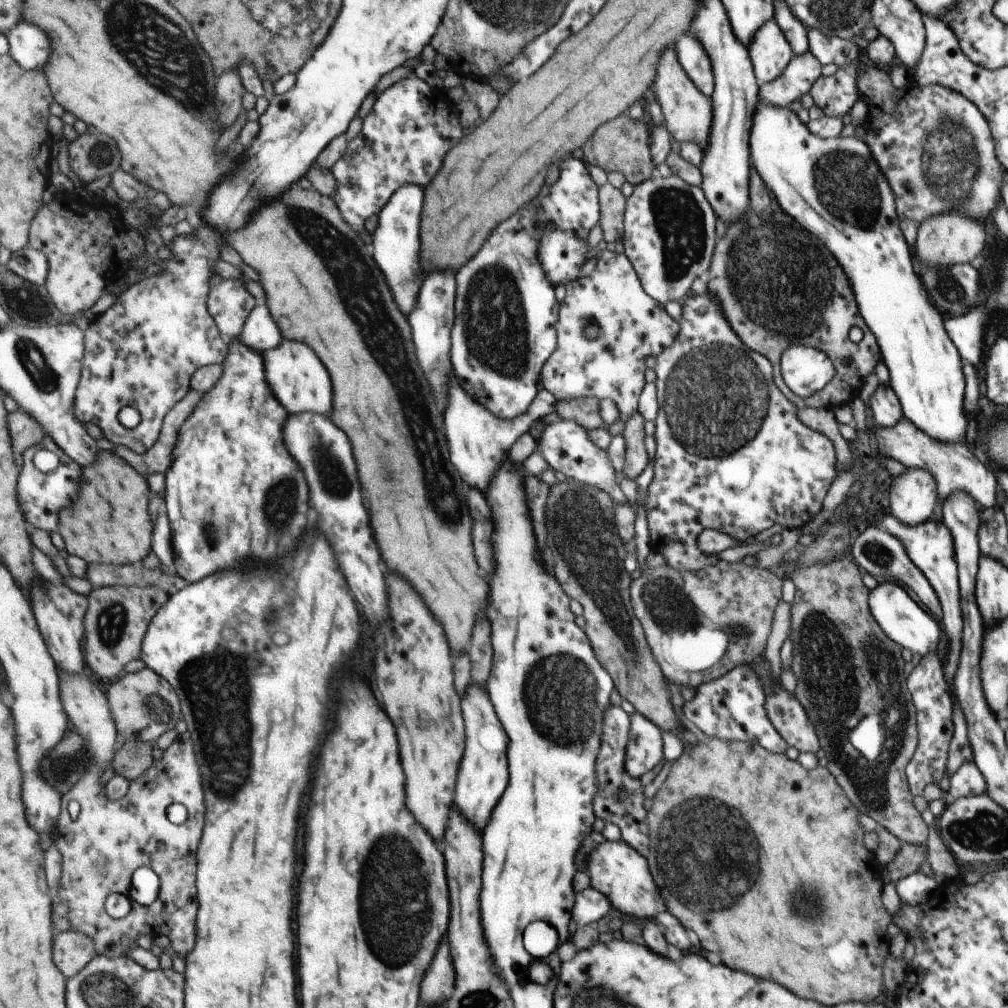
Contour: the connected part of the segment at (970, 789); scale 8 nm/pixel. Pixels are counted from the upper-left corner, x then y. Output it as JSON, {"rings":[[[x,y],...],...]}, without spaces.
{"rings":[[[963,763],[952,775],[949,775],[949,789],[944,794],[949,801],[959,797],[980,795],[986,792],[985,779],[979,769],[971,763]]]}

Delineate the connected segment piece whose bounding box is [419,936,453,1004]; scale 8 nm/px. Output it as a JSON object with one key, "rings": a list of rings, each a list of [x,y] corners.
{"rings":[[[443,936],[443,944],[439,944],[435,952],[435,960],[431,960],[429,970],[423,976],[423,1002],[425,1004],[435,1004],[443,1002],[449,998],[453,988],[453,968],[449,960],[449,950],[447,950],[447,940]]]}

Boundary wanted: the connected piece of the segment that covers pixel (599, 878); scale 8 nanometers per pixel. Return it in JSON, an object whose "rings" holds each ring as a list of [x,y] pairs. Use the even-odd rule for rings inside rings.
{"rings":[[[605,841],[601,844],[593,845],[593,850],[586,859],[586,872],[592,889],[598,890],[613,905],[612,910],[621,914],[633,916],[633,918],[643,918],[653,920],[657,912],[665,910],[665,901],[660,895],[660,890],[652,877],[651,869],[646,857],[639,854],[634,848],[631,848],[623,841]]]}

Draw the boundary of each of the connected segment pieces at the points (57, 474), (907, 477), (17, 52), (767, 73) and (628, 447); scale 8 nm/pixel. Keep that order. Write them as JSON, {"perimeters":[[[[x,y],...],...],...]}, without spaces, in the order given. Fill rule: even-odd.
{"perimeters":[[[[46,435],[39,445],[29,448],[25,452],[25,464],[23,464],[23,476],[19,478],[19,500],[23,500],[23,512],[27,512],[27,522],[30,528],[44,531],[58,532],[61,512],[74,506],[78,499],[79,486],[83,482],[83,469],[76,460],[73,460],[56,442],[53,437]],[[39,450],[50,450],[59,458],[58,466],[48,473],[41,472],[33,464],[33,454]]],[[[906,468],[893,477],[888,489],[890,514],[906,526],[929,519],[937,499],[935,479],[924,468]]],[[[21,20],[8,33],[11,56],[27,70],[43,70],[53,55],[53,41],[42,28]]],[[[771,18],[753,34],[753,40],[749,44],[749,55],[754,76],[760,86],[777,78],[794,54],[775,19]]],[[[633,414],[624,422],[622,436],[624,438],[624,465],[618,471],[623,477],[634,479],[641,474],[647,464],[647,453],[643,445],[643,422],[641,414]]]]}

